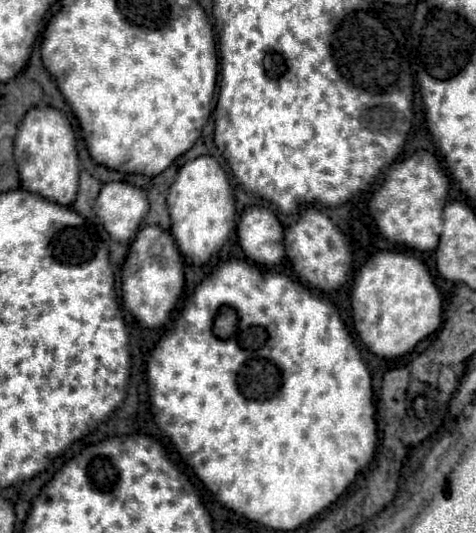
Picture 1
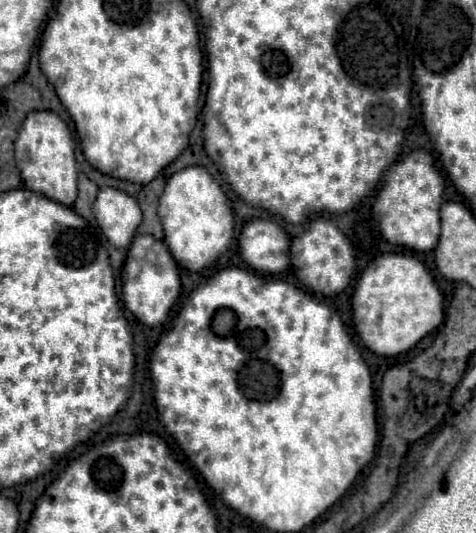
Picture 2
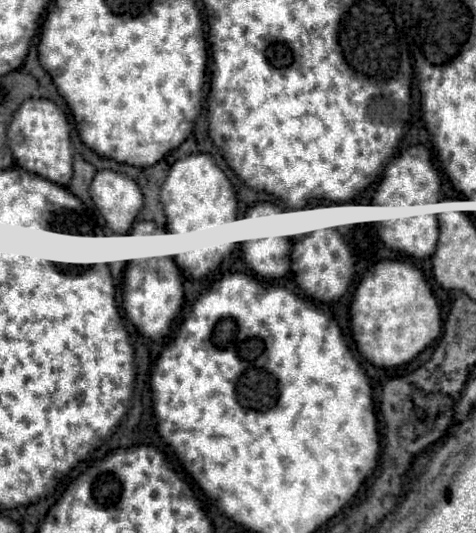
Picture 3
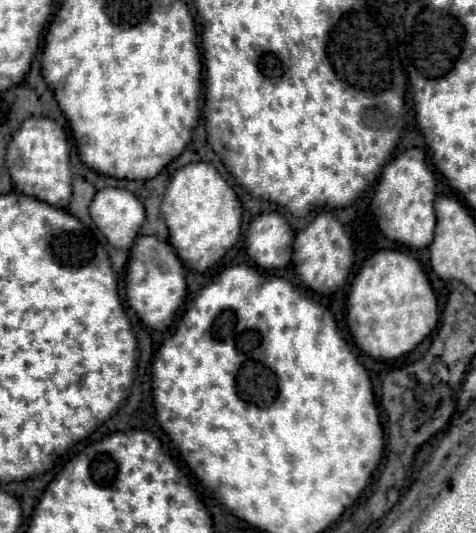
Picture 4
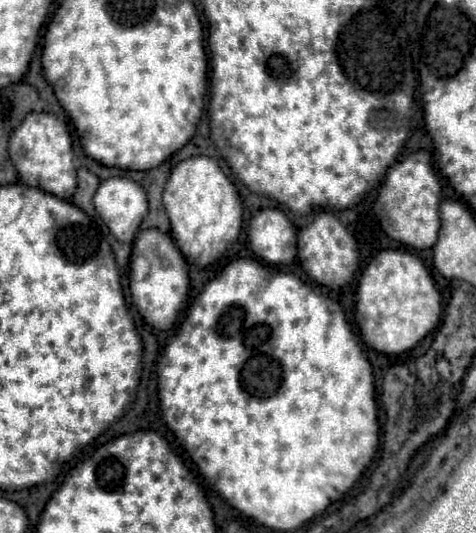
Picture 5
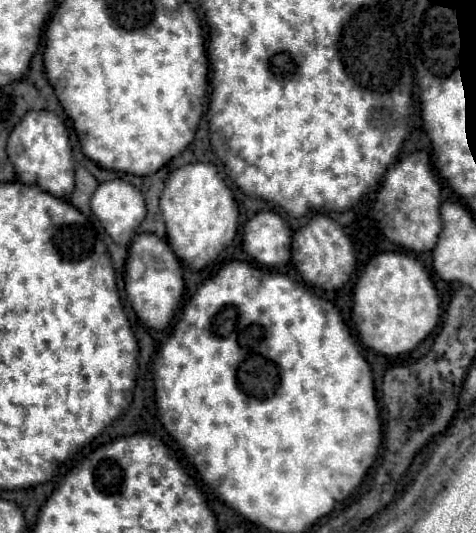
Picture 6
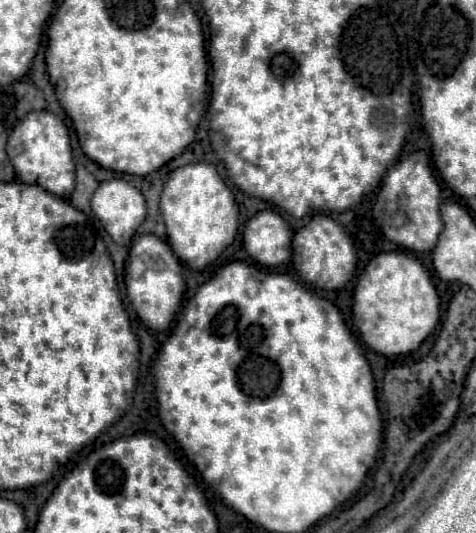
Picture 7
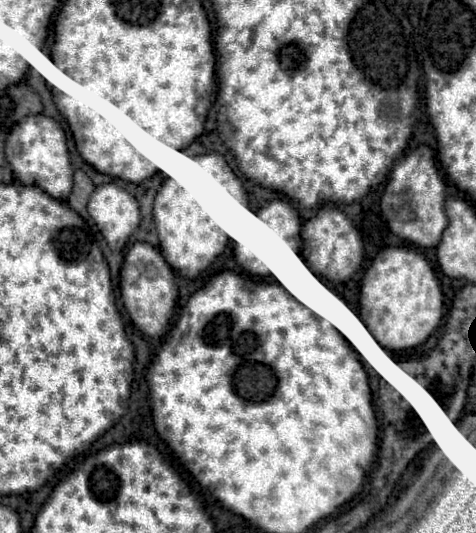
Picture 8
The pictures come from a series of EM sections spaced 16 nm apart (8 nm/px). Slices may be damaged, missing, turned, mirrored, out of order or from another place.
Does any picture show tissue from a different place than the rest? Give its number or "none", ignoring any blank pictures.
none

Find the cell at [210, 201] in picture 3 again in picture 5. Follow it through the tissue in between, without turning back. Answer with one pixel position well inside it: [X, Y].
[203, 204]

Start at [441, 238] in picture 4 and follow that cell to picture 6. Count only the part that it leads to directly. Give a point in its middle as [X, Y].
[462, 255]

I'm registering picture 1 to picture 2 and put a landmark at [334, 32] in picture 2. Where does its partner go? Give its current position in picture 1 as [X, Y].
[330, 36]

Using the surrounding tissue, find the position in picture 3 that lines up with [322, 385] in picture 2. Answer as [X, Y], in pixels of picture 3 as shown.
[320, 394]

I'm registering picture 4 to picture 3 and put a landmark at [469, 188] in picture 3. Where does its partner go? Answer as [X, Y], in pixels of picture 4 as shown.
[464, 185]

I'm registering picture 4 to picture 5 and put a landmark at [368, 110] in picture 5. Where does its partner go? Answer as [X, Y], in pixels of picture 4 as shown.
[361, 109]

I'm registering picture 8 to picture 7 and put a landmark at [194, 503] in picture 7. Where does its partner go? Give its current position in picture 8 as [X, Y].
[188, 509]

